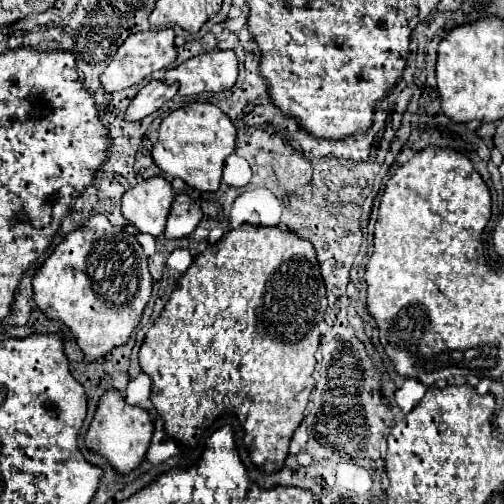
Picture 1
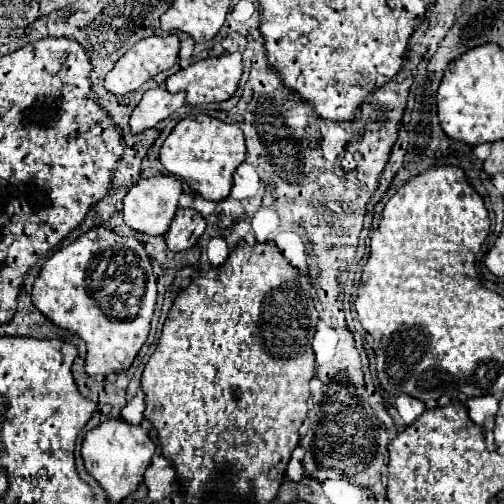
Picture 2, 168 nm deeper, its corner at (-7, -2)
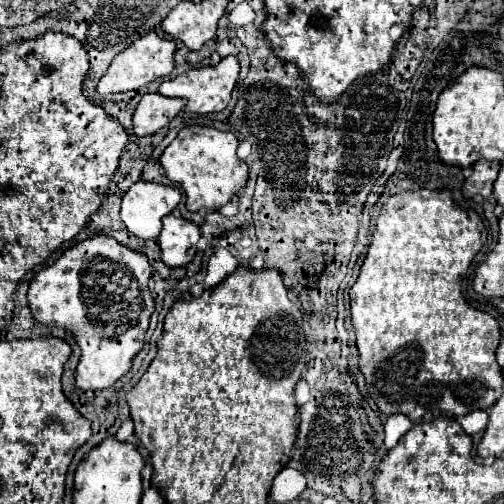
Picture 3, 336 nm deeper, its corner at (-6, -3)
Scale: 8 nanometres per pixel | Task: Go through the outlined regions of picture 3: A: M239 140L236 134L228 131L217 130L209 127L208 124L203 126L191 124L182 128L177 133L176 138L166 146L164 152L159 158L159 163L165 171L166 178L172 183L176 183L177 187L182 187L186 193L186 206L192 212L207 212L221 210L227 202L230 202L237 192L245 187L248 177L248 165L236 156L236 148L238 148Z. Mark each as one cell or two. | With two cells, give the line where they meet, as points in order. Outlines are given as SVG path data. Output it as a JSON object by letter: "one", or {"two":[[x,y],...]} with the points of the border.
{"A":"one"}

